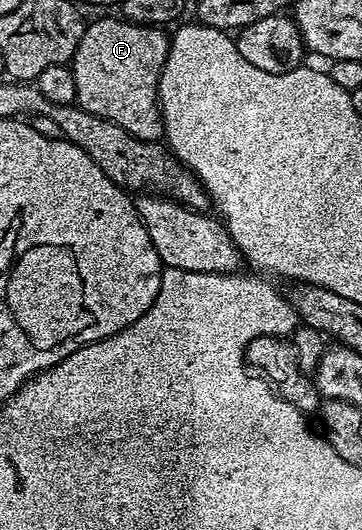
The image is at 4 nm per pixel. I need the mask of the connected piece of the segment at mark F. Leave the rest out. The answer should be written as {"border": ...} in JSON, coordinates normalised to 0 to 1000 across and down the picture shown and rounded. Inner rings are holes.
{"border":[[[343,32],[323,36],[268,36],[243,45],[218,77],[218,92],[207,92],[196,113],[196,132],[207,145],[210,200],[240,206],[240,213],[262,213],[262,221],[285,221],[318,236],[329,236],[351,251],[409,270],[431,270],[456,253],[456,223],[445,219],[445,196],[434,191],[434,162],[450,123],[461,115],[467,83],[464,64],[439,51],[398,51],[381,43],[359,43]]]}

